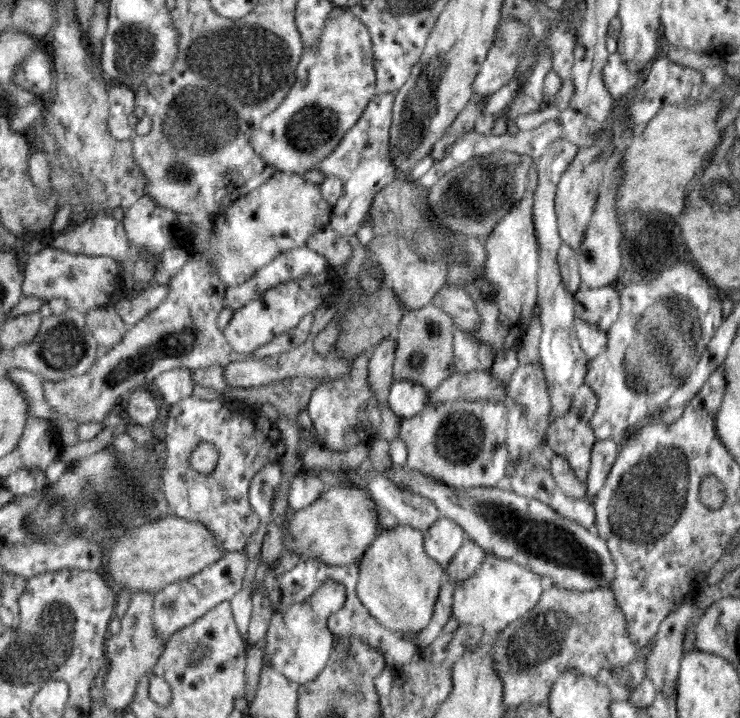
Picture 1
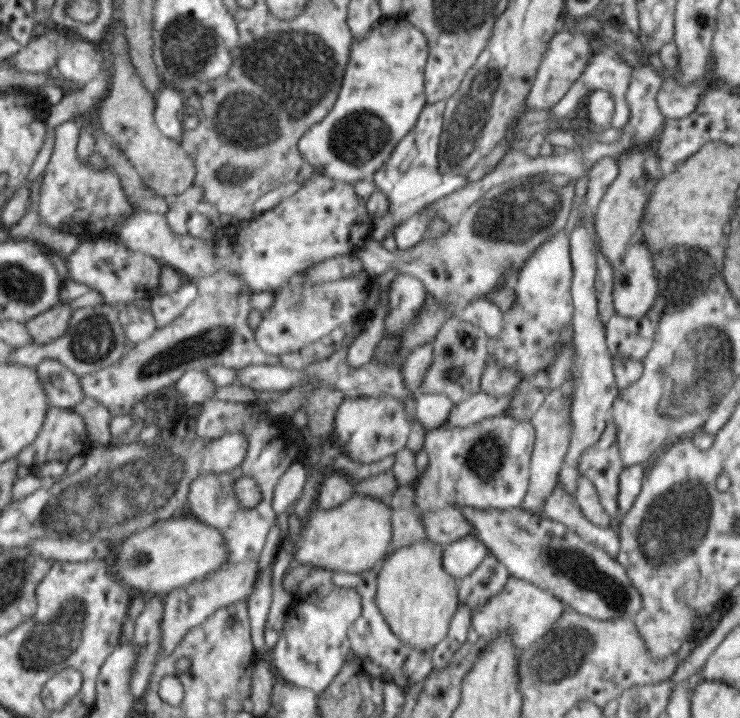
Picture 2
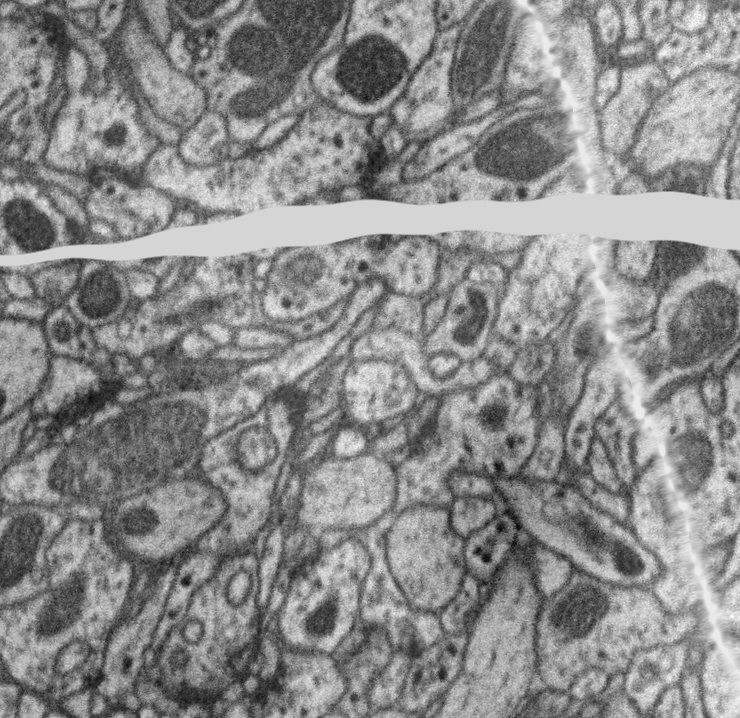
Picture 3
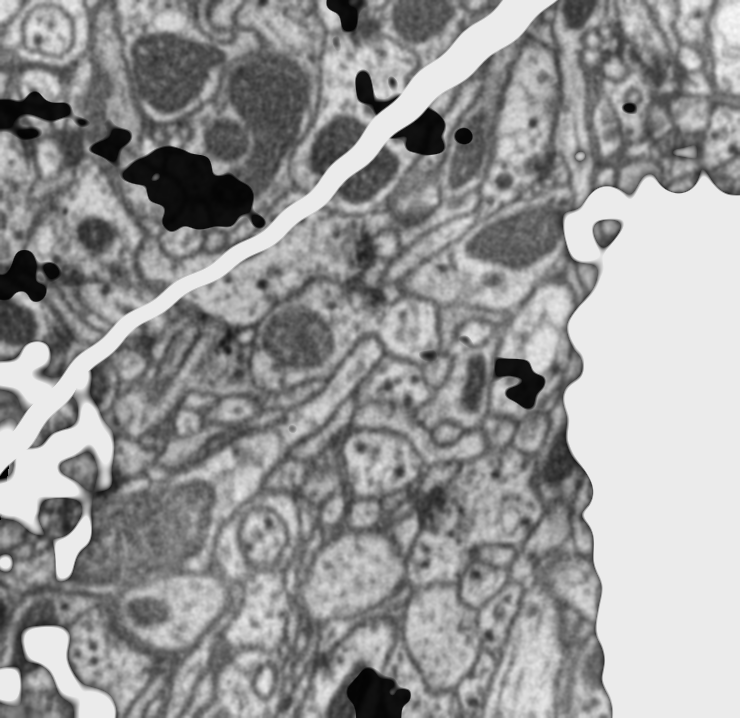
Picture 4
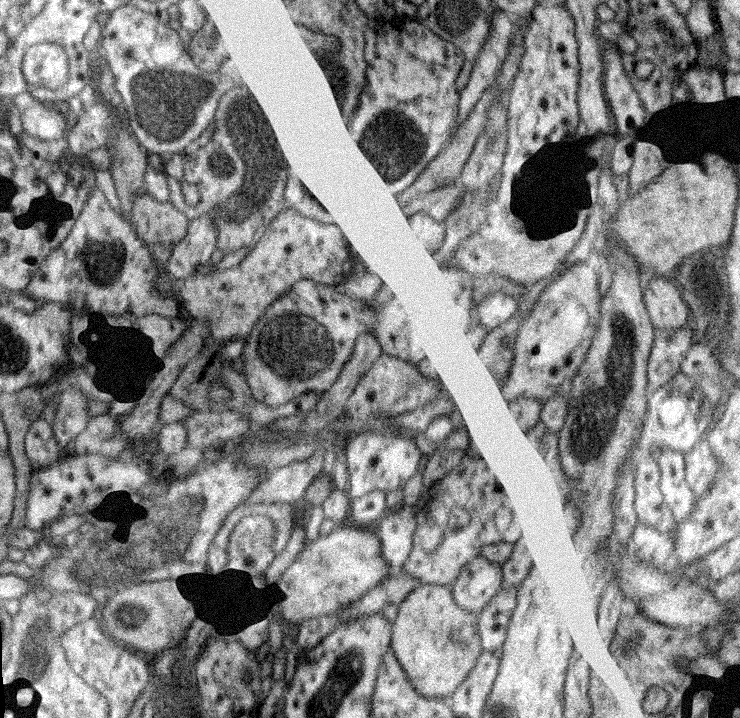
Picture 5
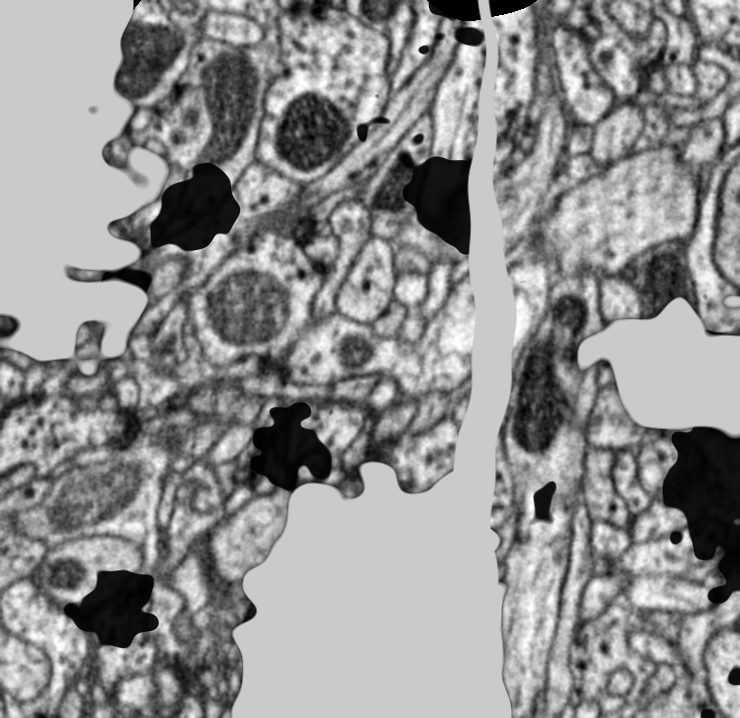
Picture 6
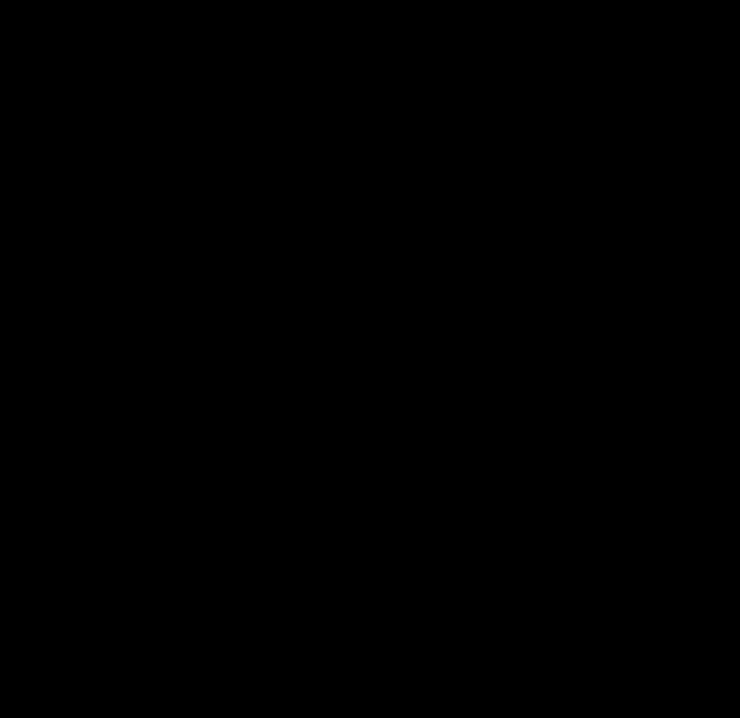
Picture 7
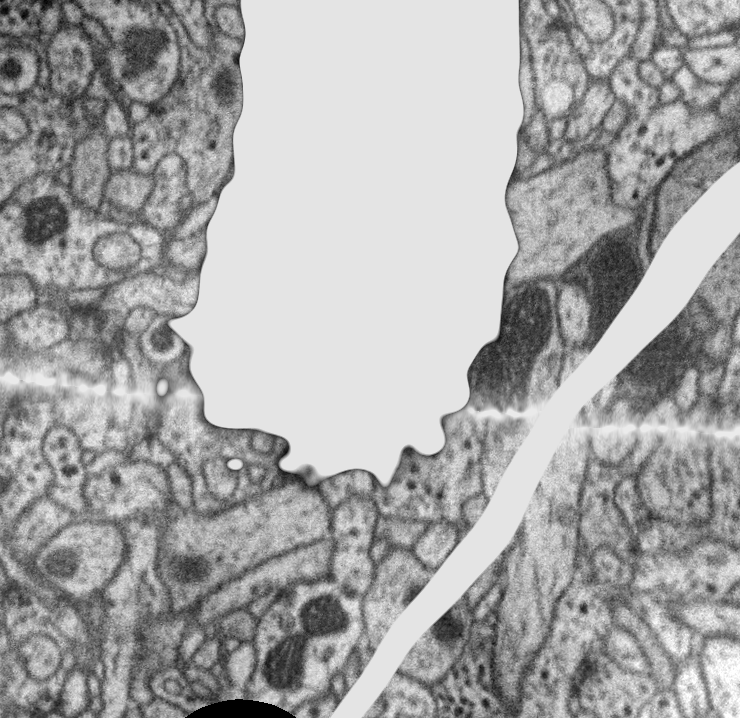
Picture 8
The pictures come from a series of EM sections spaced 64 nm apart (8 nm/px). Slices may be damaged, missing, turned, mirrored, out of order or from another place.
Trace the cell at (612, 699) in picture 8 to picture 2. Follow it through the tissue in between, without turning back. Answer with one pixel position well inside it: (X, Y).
(582, 659)

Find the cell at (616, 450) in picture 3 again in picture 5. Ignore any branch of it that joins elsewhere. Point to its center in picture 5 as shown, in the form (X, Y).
(673, 465)

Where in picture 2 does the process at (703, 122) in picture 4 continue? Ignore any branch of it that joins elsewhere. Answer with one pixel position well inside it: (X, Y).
(675, 101)

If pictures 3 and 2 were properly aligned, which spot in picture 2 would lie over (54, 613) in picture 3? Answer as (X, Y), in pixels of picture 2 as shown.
(45, 644)

